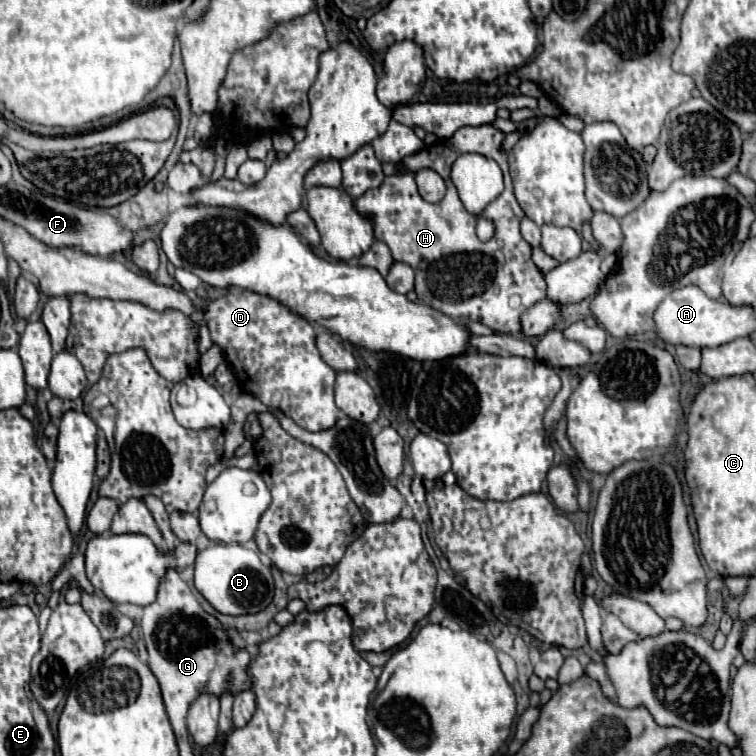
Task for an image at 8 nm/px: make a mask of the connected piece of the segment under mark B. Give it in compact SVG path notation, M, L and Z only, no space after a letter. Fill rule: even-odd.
M215 543L197 553L195 587L223 615L259 613L273 601L273 577L269 567L261 563L257 551L251 551L237 543Z

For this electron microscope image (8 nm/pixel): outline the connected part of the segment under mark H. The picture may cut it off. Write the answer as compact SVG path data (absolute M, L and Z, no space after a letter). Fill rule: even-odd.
M493 125L463 127L451 139L437 141L431 147L423 147L421 151L405 157L401 165L407 167L409 173L385 177L381 187L369 189L355 199L355 207L357 211L373 217L375 237L389 245L393 259L413 267L415 291L421 303L439 309L453 319L479 321L497 333L509 335L521 331L521 313L547 297L547 285L545 275L531 259L533 249L519 229L525 213L513 195L507 153L501 149L503 141L505 133ZM463 153L481 153L491 157L503 169L505 191L483 211L483 217L495 225L495 233L489 241L481 241L477 237L477 221L463 209L457 189L449 177L449 167ZM425 167L435 169L445 179L447 193L439 203L427 203L417 191L415 171Z

